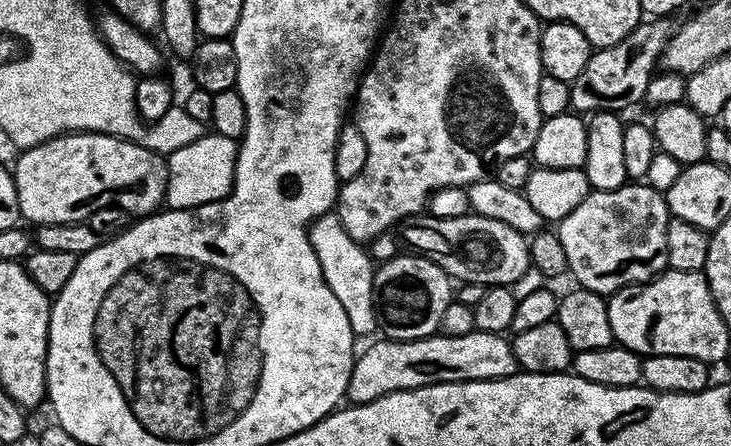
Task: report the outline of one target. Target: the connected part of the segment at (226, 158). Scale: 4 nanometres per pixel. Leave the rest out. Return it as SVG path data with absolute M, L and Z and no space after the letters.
M205 134L202 138L198 138L198 142L190 142L190 146L182 146L182 150L167 153L167 207L172 210L197 208L203 204L213 204L229 196L236 173L237 147L237 141L230 138Z

